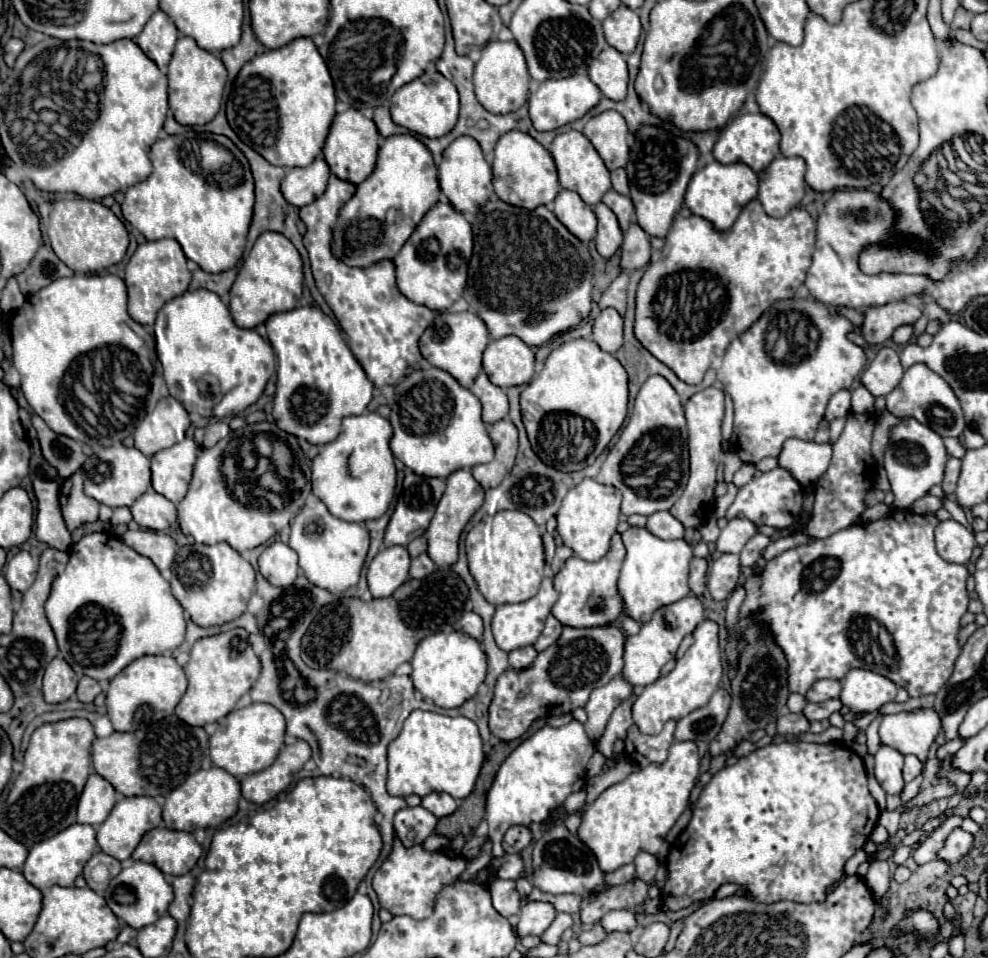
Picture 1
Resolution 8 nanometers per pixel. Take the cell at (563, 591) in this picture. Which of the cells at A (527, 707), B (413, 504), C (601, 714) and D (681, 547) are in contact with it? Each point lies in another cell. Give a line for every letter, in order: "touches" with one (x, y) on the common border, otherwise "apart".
A: touches (589, 627)
B: apart
C: apart
D: touches (619, 574)

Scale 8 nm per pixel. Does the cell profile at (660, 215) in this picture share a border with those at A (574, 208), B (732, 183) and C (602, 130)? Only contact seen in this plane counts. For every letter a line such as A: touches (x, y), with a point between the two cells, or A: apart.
A: apart
B: touches (688, 185)
C: touches (628, 150)

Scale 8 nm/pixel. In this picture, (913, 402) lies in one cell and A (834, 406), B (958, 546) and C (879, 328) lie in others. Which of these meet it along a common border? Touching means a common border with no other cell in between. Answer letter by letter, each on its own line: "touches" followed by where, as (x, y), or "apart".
A: apart
B: apart
C: apart

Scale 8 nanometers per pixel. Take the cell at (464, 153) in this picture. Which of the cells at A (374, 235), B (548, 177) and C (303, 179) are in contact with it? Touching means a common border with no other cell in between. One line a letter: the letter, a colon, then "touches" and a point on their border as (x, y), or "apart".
A: touches (437, 179)
B: touches (491, 171)
C: apart

